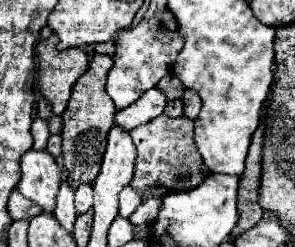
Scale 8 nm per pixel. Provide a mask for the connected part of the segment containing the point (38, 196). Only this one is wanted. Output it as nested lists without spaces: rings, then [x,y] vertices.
[[[28,150],[20,160],[20,182],[18,192],[42,206],[44,212],[52,214],[56,208],[56,192],[62,180],[58,162],[48,152]]]

